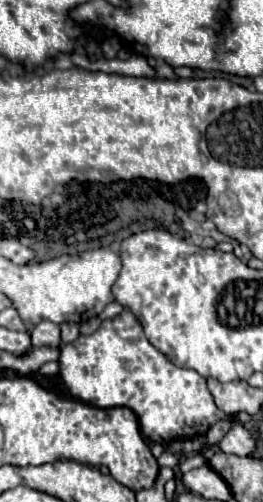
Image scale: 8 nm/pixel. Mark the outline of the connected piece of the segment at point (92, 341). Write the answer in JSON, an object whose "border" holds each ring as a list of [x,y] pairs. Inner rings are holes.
{"border":[[[124,310],[112,320],[104,320],[94,334],[78,336],[78,340],[64,344],[60,376],[70,394],[78,400],[98,408],[126,406],[134,410],[140,418],[142,434],[150,442],[164,446],[178,438],[202,436],[214,422],[228,416],[214,404],[206,378],[196,370],[174,366],[158,352],[130,310]]]}

